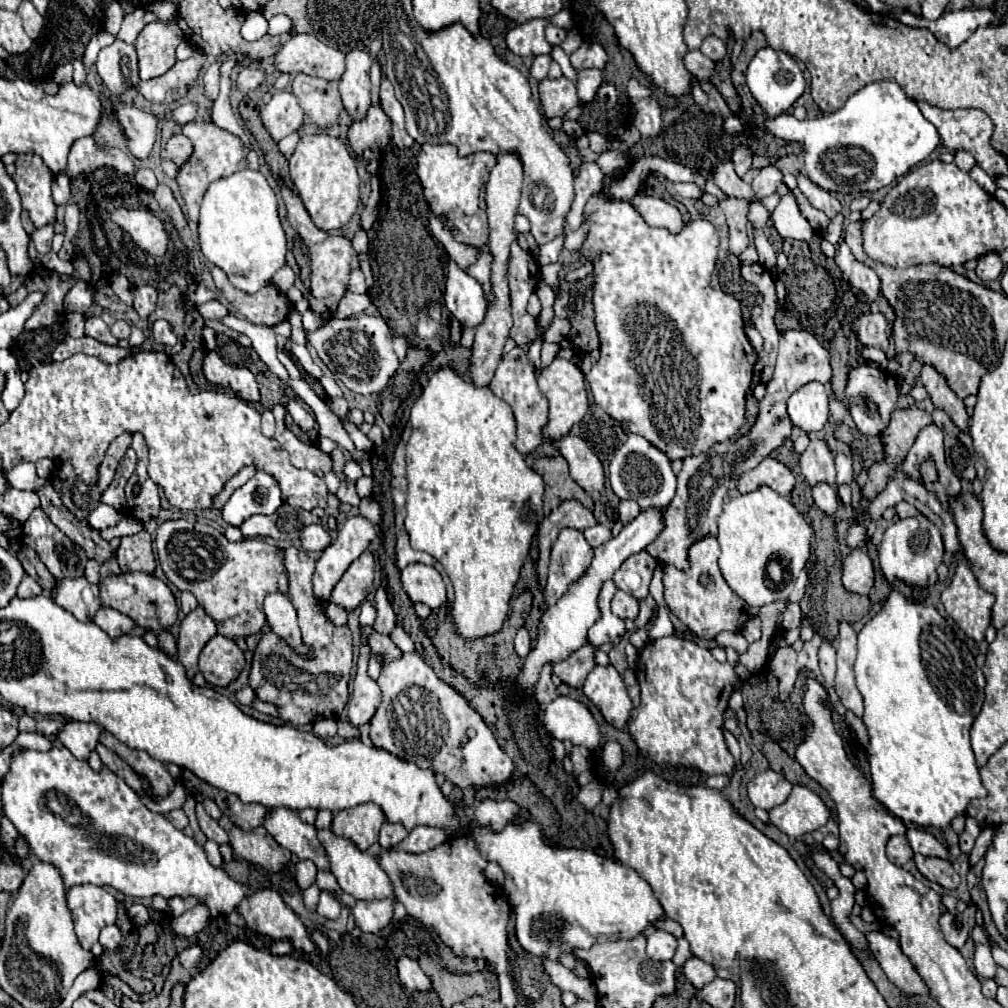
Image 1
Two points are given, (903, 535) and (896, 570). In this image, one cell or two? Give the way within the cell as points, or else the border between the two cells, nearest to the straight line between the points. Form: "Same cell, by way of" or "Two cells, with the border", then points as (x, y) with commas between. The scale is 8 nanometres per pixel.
Same cell, by way of (898, 562)

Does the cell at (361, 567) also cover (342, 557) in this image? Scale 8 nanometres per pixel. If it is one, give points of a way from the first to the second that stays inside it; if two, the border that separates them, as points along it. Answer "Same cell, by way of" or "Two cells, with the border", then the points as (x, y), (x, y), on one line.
Two cells, with the border (329, 601), (334, 586), (342, 579), (344, 572), (348, 570), (350, 564), (356, 558), (359, 558), (368, 549)

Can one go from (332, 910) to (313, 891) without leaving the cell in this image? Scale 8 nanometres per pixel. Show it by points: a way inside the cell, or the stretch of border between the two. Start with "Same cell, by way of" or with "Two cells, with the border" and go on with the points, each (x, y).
Two cells, with the border (315, 911), (322, 890)

